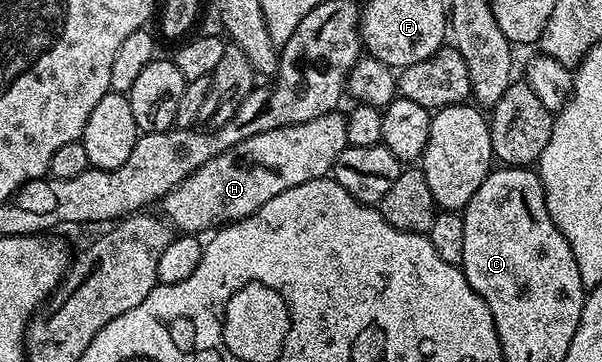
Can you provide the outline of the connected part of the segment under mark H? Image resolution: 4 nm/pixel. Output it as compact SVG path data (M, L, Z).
M333 112L297 126L280 126L277 130L250 136L202 164L202 168L172 189L162 199L163 217L188 236L200 236L203 230L240 222L258 212L266 200L274 200L274 196L286 192L286 188L298 188L298 184L306 184L312 178L331 175L334 160L338 160L349 145L347 123L343 113Z

